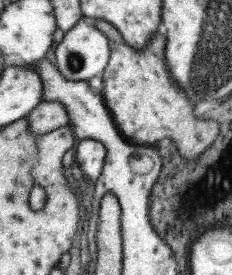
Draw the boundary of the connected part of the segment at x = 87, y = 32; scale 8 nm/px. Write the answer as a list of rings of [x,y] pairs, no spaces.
[[[84,17],[55,47],[57,67],[67,81],[85,81],[103,73],[110,58],[107,36]]]

